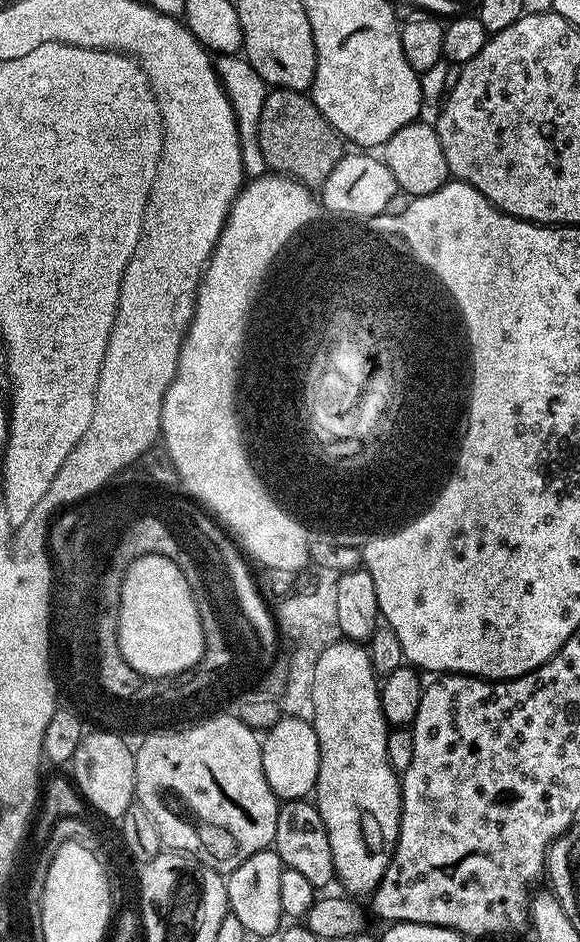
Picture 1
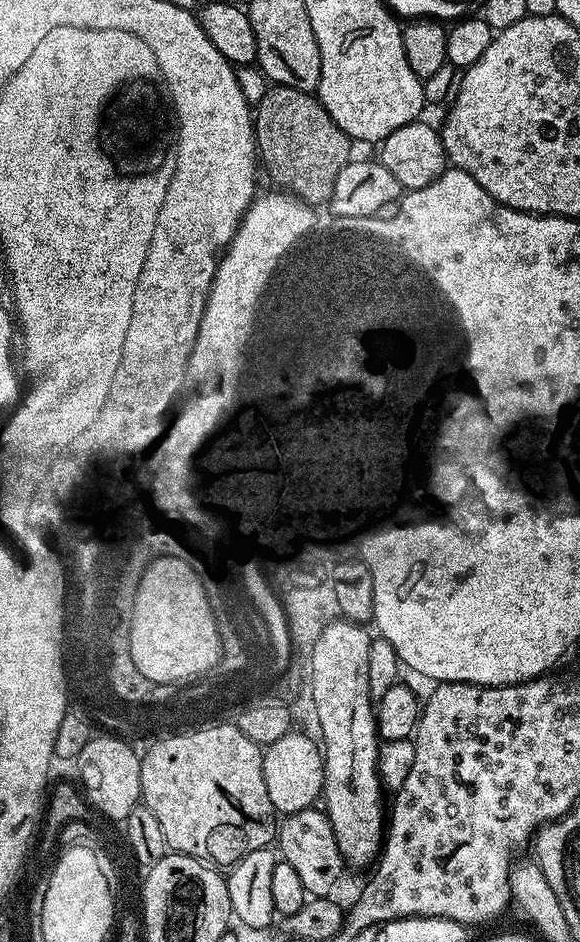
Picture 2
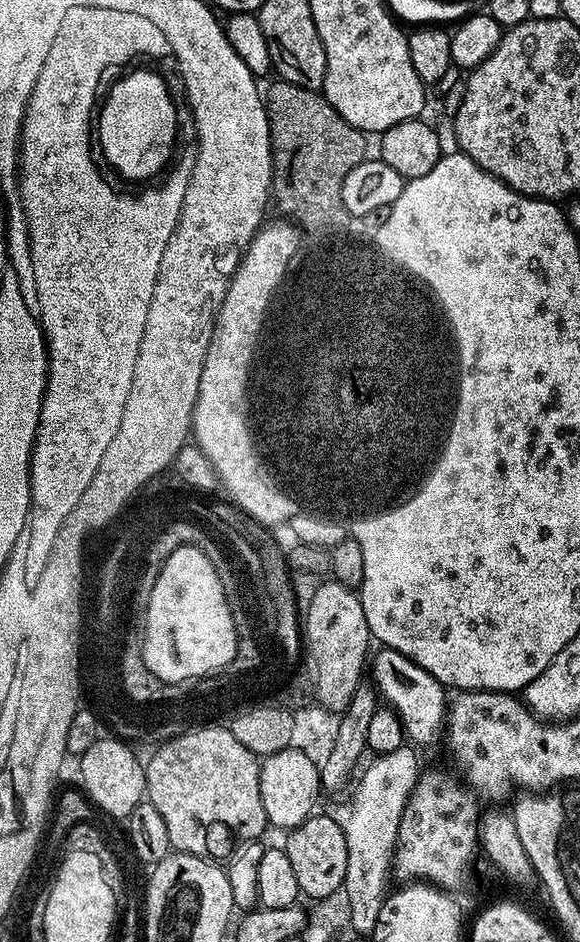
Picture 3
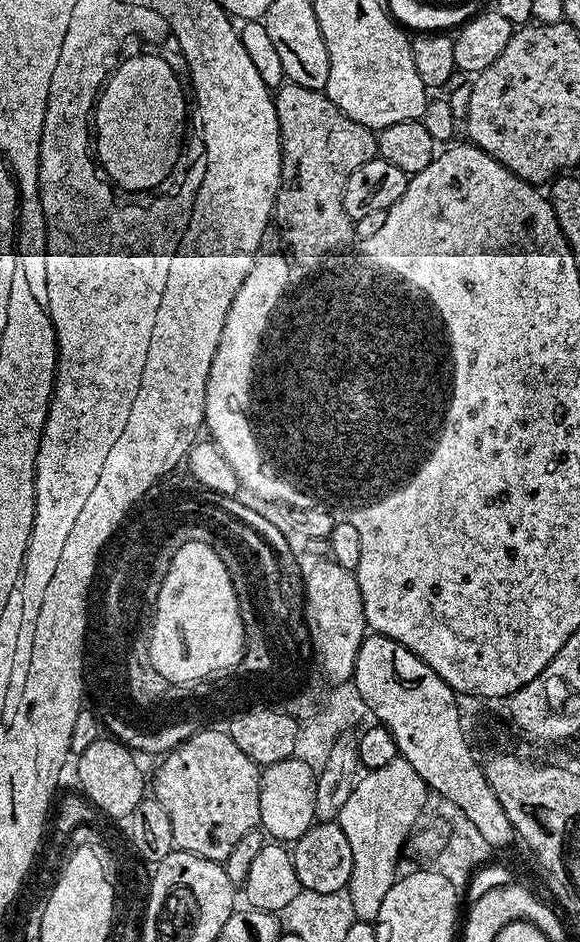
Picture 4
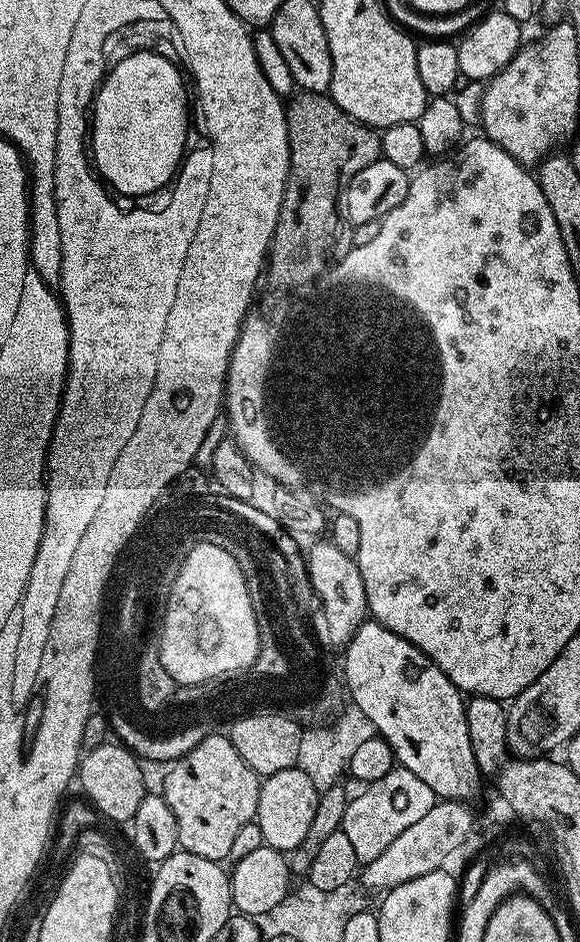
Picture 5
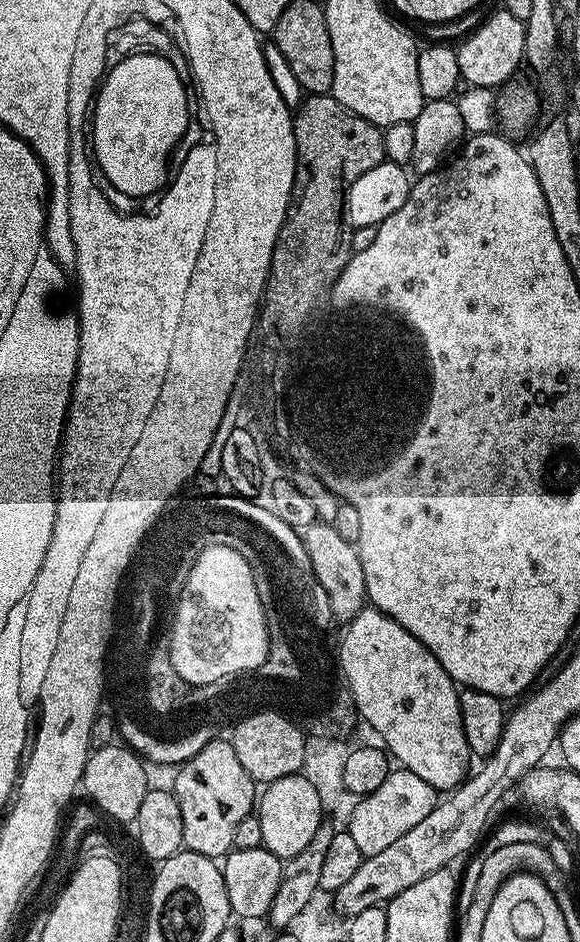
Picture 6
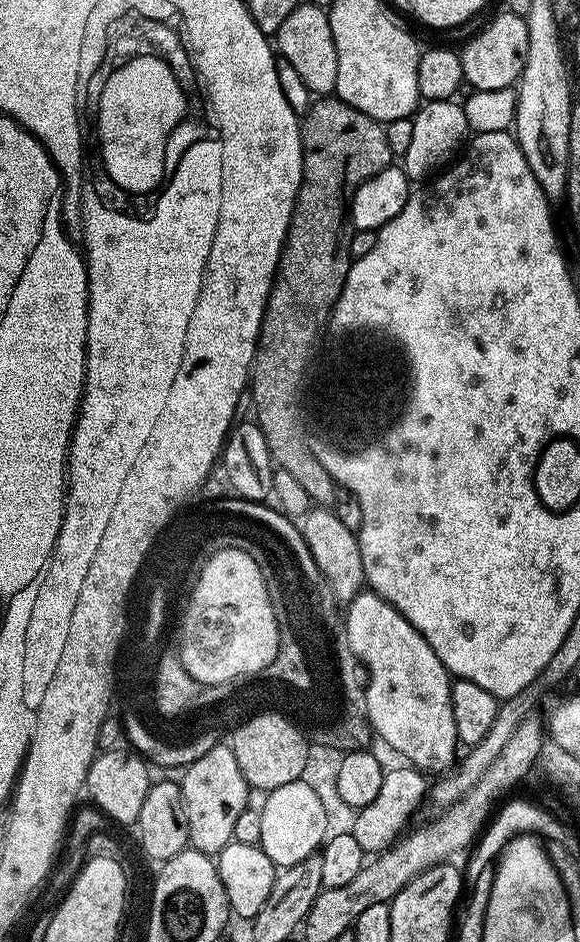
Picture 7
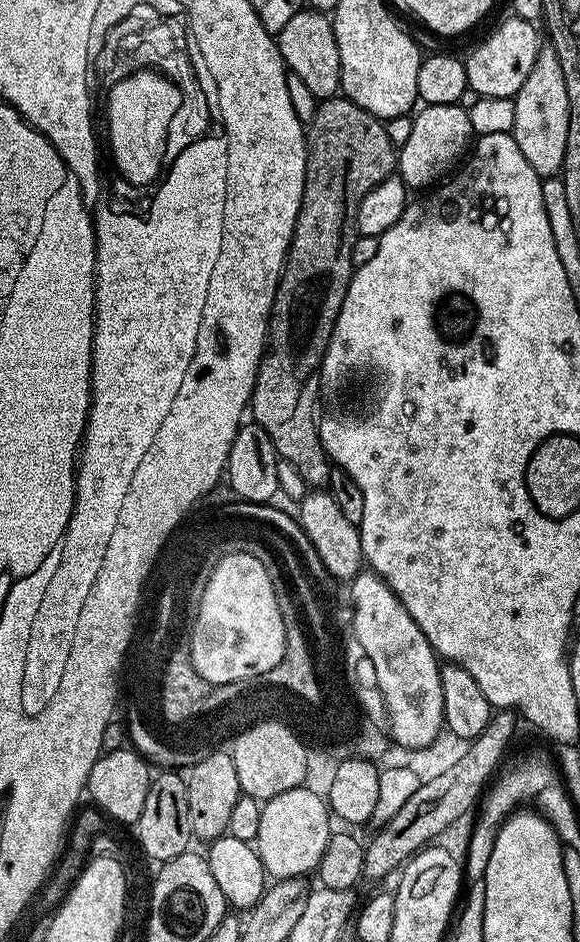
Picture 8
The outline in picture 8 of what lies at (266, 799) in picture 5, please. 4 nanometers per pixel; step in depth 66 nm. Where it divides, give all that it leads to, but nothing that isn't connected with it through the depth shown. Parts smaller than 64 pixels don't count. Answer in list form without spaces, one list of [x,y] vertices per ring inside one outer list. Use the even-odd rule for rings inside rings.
[[[308,786],[286,790],[263,801],[262,823],[258,826],[254,844],[264,863],[265,873],[276,880],[290,880],[311,873],[320,865],[329,838],[330,808],[325,797],[311,792]]]

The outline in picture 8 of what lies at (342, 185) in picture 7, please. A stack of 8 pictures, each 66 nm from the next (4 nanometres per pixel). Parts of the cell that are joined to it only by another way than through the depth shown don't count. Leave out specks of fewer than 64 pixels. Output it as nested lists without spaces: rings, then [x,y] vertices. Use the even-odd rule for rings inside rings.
[[[340,94],[317,103],[314,118],[306,124],[306,143],[308,157],[302,202],[288,247],[288,257],[284,259],[284,275],[280,277],[272,312],[268,315],[268,343],[256,371],[250,416],[255,424],[266,430],[266,434],[270,434],[277,457],[290,462],[309,489],[320,490],[328,483],[330,461],[320,441],[318,383],[312,375],[321,371],[328,344],[332,341],[332,328],[336,325],[338,310],[342,310],[348,283],[352,281],[352,247],[357,237],[356,211],[367,192],[397,171],[398,148],[390,142],[385,121]]]

